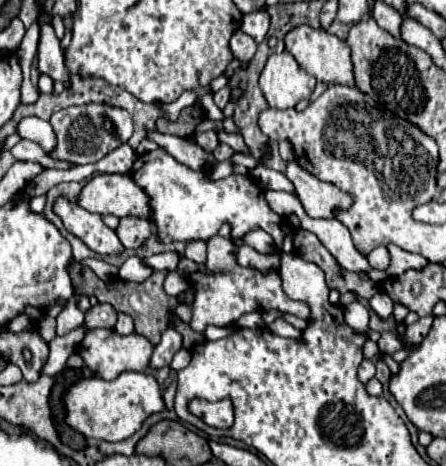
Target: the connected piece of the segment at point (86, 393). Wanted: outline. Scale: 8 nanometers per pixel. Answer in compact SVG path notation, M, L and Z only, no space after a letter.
M122 373L112 381L90 377L82 379L68 389L64 395L66 423L80 431L84 437L102 441L124 441L134 435L146 417L166 409L162 399L162 389L150 373Z

